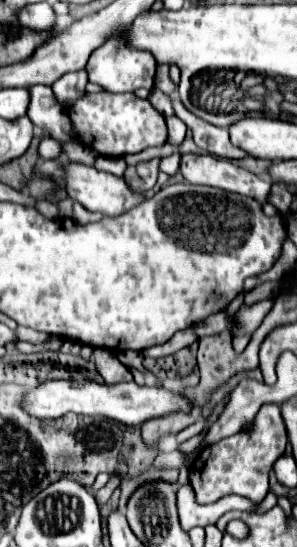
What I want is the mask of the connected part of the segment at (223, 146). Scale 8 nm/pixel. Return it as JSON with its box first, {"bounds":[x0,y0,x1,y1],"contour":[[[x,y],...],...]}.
{"bounds":[170,94,246,158],"contour":[[[176,94],[170,96],[172,98],[172,106],[176,116],[192,130],[194,134],[194,142],[198,148],[202,148],[208,154],[220,156],[220,158],[244,158],[246,152],[242,152],[240,148],[234,148],[230,144],[230,136],[228,136],[228,128],[220,128],[214,124],[208,124],[204,120],[200,120],[198,116],[194,116],[192,112],[188,112],[184,108],[184,104],[180,102],[180,98]]]}

